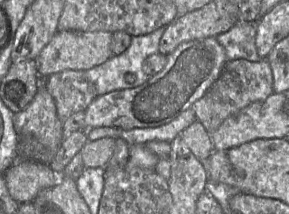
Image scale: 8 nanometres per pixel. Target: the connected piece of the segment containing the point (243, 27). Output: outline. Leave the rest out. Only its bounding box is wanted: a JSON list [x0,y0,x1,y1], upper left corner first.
[216,22,262,62]

